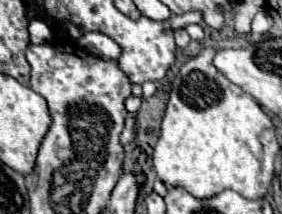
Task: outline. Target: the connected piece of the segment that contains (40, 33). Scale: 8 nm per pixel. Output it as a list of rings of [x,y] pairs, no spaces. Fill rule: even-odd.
[[[40,18],[30,20],[28,30],[30,30],[30,42],[32,44],[46,44],[46,42],[50,42],[54,38],[50,26],[44,20],[40,20]]]

